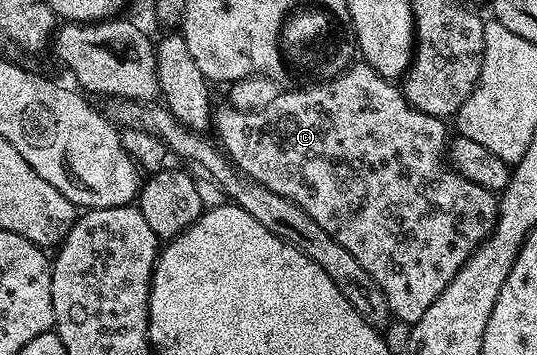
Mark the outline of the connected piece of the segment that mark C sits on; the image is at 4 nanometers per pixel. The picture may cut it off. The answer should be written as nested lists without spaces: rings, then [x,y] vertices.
[[[364,61],[354,62],[346,71],[336,75],[333,79],[326,79],[323,83],[310,83],[307,87],[282,90],[262,111],[240,111],[228,105],[218,106],[213,113],[212,130],[217,130],[216,142],[221,151],[228,156],[230,162],[243,172],[249,179],[254,179],[259,185],[271,189],[271,193],[279,193],[279,197],[287,197],[287,201],[295,201],[303,213],[308,213],[313,220],[331,233],[367,273],[383,289],[383,293],[389,302],[389,309],[394,320],[401,320],[403,323],[412,325],[431,309],[431,301],[447,289],[451,277],[459,273],[459,269],[471,257],[471,253],[483,240],[491,234],[497,221],[497,200],[498,196],[492,191],[483,189],[471,181],[467,181],[458,171],[454,171],[447,162],[447,135],[445,139],[445,123],[436,119],[434,115],[428,115],[410,106],[400,90],[397,91],[390,80],[372,71],[368,63]]]

